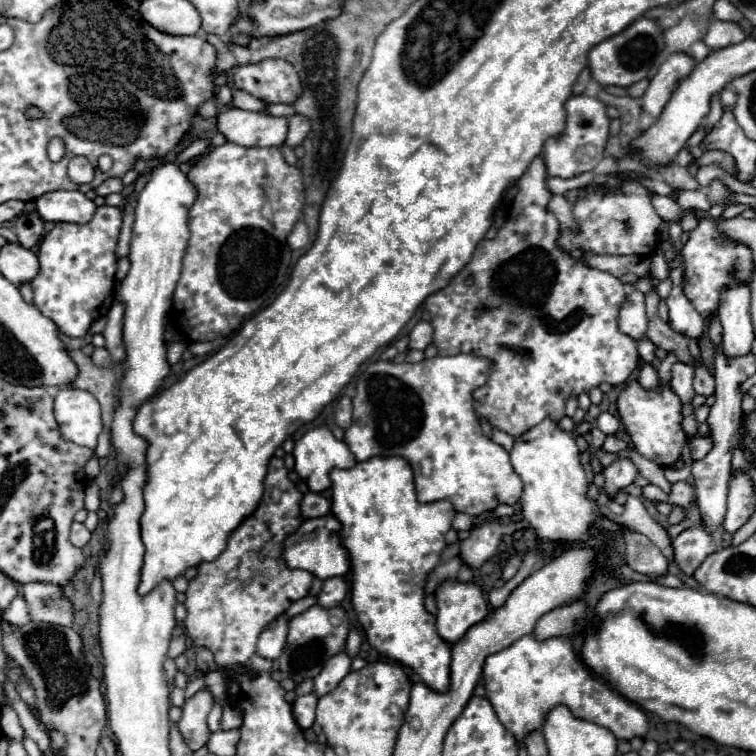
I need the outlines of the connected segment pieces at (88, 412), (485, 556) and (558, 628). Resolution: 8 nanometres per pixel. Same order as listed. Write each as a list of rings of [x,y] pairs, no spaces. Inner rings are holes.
[[[63,388],[55,396],[55,420],[63,438],[91,450],[97,446],[97,436],[103,430],[101,406],[89,392]]]
[[[497,518],[481,526],[475,526],[473,534],[459,544],[459,556],[463,564],[471,568],[481,568],[491,556],[495,556],[503,532],[513,532],[513,530],[515,530],[513,526],[501,526]]]
[[[575,602],[571,606],[561,606],[555,608],[539,618],[539,622],[533,628],[535,640],[547,640],[547,638],[557,638],[557,636],[569,636],[573,632],[575,620],[583,618],[585,614],[585,604]]]

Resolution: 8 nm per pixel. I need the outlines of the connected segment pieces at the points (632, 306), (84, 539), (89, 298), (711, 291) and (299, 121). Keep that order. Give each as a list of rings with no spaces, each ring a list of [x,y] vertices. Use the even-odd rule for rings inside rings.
[[[633,290],[621,304],[619,310],[619,330],[629,334],[635,340],[641,340],[647,334],[647,316],[645,316],[645,294]]]
[[[73,522],[73,526],[71,526],[71,542],[73,542],[75,546],[83,548],[83,546],[87,546],[89,540],[91,540],[91,532],[85,528],[85,524]]]
[[[99,206],[89,224],[59,222],[45,234],[39,246],[41,272],[31,282],[35,292],[35,306],[43,316],[51,318],[59,332],[67,336],[85,336],[91,322],[105,316],[115,298],[117,272],[117,238],[121,232],[121,210],[113,206]]]
[[[703,218],[699,226],[689,234],[687,244],[681,250],[683,260],[683,292],[699,314],[711,314],[719,306],[719,292],[723,286],[737,282],[749,282],[753,276],[751,250],[745,244],[729,240],[715,228],[711,218]]]
[[[299,114],[291,116],[289,118],[289,132],[287,132],[285,146],[289,146],[289,148],[299,146],[303,142],[303,138],[307,136],[309,128],[311,128],[311,124],[309,124],[309,120],[305,116],[299,116]]]

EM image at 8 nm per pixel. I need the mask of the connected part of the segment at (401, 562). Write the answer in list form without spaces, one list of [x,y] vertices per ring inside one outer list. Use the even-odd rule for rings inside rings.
[[[399,456],[359,462],[349,470],[335,468],[331,472],[331,482],[331,512],[341,522],[339,538],[351,560],[351,604],[359,624],[365,628],[367,642],[379,654],[411,668],[429,688],[445,692],[449,688],[451,648],[439,638],[439,634],[435,634],[435,616],[425,610],[425,582],[445,550],[445,534],[449,532],[455,514],[451,502],[417,502],[413,470],[407,460]]]

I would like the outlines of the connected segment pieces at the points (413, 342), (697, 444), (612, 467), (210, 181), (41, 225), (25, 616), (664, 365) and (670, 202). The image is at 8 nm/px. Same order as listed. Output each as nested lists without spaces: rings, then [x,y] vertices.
[[[419,322],[409,334],[409,348],[425,350],[433,340],[433,328],[429,322]]]
[[[709,436],[703,438],[693,437],[690,442],[691,456],[693,460],[701,460],[707,456],[707,452],[713,448],[713,440]]]
[[[617,458],[603,470],[603,476],[605,476],[605,492],[613,496],[615,492],[623,490],[635,480],[637,468],[629,458]]]
[[[233,142],[207,152],[187,178],[197,190],[197,200],[189,208],[191,236],[173,310],[185,334],[199,342],[233,334],[245,316],[277,296],[291,264],[291,250],[283,240],[301,218],[305,186],[301,170],[289,166],[279,148],[243,148]]]
[[[37,212],[31,214],[21,214],[13,220],[13,228],[15,234],[19,238],[19,244],[23,248],[33,248],[39,244],[39,240],[43,238],[43,230],[45,230],[45,222],[41,220],[41,216]]]
[[[21,596],[15,598],[15,602],[11,602],[11,606],[3,612],[3,620],[13,624],[13,626],[23,626],[27,624],[31,618],[29,618],[29,612],[27,612],[27,604]]]
[[[669,353],[668,356],[662,360],[657,368],[657,372],[662,384],[669,384],[671,380],[671,366],[677,361],[676,356],[673,353]]]
[[[653,196],[653,208],[665,222],[679,222],[687,212],[679,208],[679,204],[673,198],[667,198],[667,196]]]

